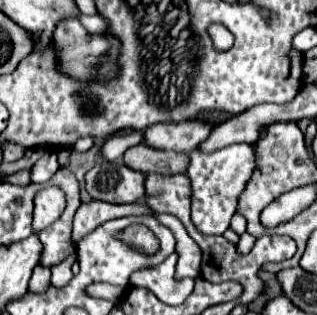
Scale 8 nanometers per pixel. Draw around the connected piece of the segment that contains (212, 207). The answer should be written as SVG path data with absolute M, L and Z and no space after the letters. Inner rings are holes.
M232 143L212 153L202 153L194 147L190 159L188 177L192 179L192 223L204 235L222 235L230 227L240 193L256 171L256 149L248 143Z

